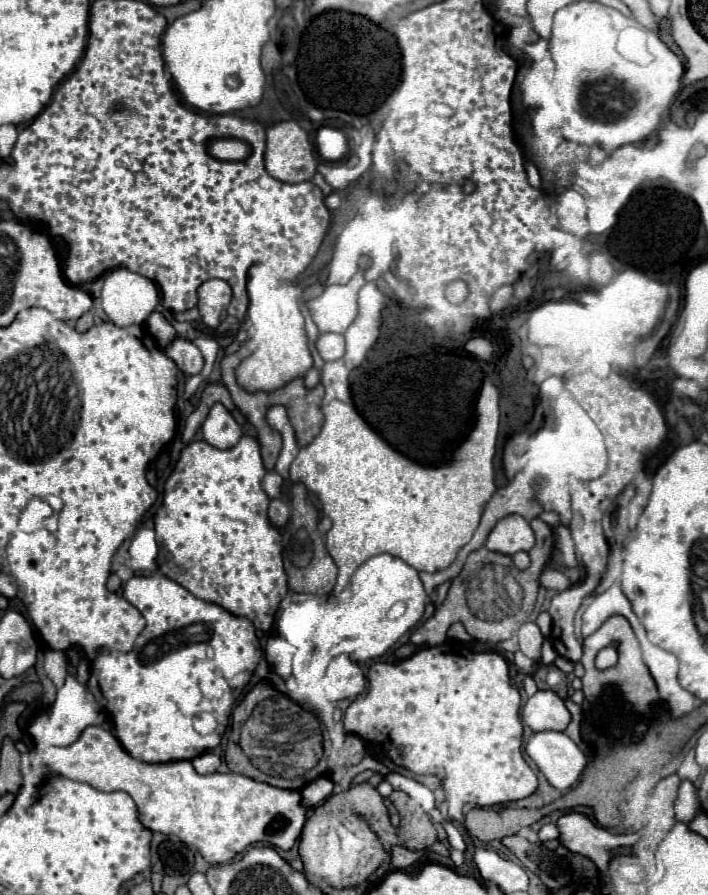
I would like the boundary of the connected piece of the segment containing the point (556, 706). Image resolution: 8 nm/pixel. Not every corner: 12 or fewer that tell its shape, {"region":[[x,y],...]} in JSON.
{"region":[[537,690],[521,720],[533,732],[563,732],[571,714],[557,692]]}

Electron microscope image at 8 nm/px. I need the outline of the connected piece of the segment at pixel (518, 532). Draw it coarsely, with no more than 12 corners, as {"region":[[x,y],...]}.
{"region":[[505,516],[485,548],[511,556],[529,552],[535,536],[521,516]]}

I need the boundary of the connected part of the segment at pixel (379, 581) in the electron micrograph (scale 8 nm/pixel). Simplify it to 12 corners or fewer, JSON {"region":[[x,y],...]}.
{"region":[[373,556],[329,606],[293,594],[265,654],[287,695],[329,700],[329,662],[385,654],[423,618],[417,570]]}

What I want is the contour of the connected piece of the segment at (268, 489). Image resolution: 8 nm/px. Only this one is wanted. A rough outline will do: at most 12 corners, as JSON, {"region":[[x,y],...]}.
{"region":[[267,472],[261,486],[269,498],[277,498],[283,478]]}

